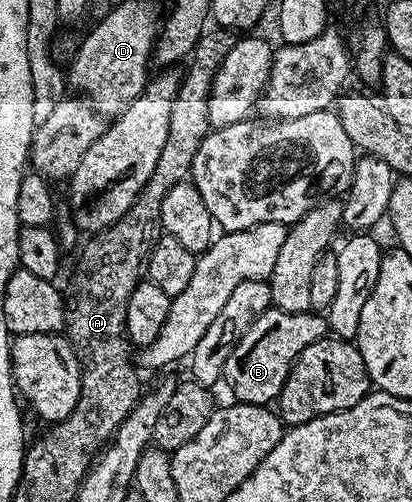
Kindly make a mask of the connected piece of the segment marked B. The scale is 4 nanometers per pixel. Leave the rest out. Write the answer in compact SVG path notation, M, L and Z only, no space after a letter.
M269 307L265 313L258 315L258 319L254 319L254 323L250 323L250 327L244 332L242 339L238 339L234 351L230 351L230 359L226 359L224 368L223 384L228 384L228 389L236 396L233 398L237 402L246 405L271 406L279 398L282 387L292 370L292 364L296 362L298 355L302 355L302 351L306 351L306 347L310 347L310 343L321 341L323 337L329 336L329 333L328 322L319 312L291 313Z

